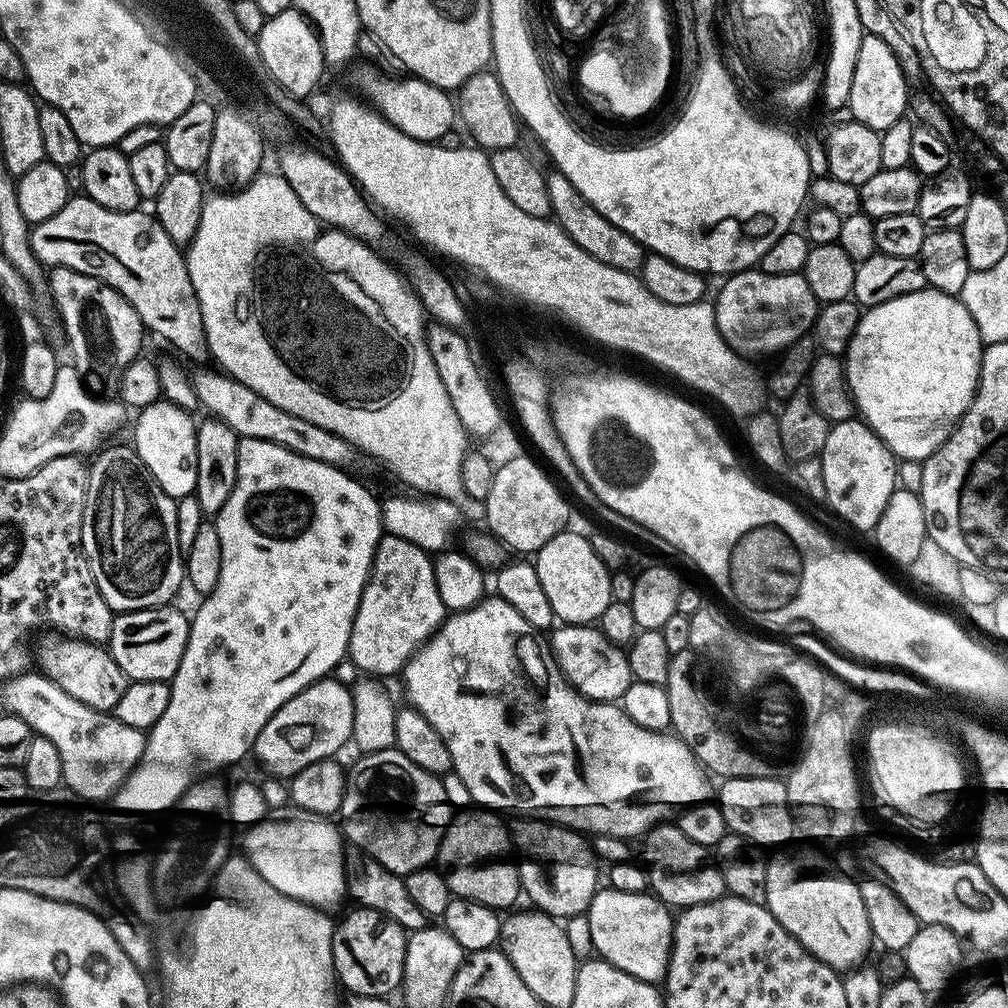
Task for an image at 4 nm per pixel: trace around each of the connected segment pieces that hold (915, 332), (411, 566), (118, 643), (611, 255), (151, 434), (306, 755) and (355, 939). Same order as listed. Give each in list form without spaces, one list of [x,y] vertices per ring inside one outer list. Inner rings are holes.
[[[926,286],[921,292],[902,294],[890,302],[867,309],[861,315],[860,325],[846,353],[848,386],[859,415],[893,456],[901,461],[927,460],[944,443],[972,404],[980,384],[980,362],[985,347],[964,301],[939,292],[937,288]]]
[[[381,535],[348,639],[347,655],[362,673],[376,678],[397,675],[413,652],[444,622],[446,609],[438,594],[433,563],[428,552],[406,542],[406,538]]]
[[[176,606],[143,608],[133,612],[121,612],[113,615],[112,628],[106,641],[106,651],[118,662],[129,681],[163,680],[171,681],[182,662],[186,650],[189,617],[183,616]]]
[[[552,170],[547,173],[546,179],[555,223],[564,229],[564,233],[578,247],[586,250],[586,254],[590,254],[590,258],[598,258],[598,262],[602,262],[614,270],[636,274],[643,269],[646,259],[646,249],[643,244],[636,241],[630,234],[626,234],[626,230],[614,226],[591,202],[582,198],[579,190],[563,174]]]
[[[161,398],[156,403],[139,409],[136,420],[136,441],[134,447],[140,461],[148,468],[149,474],[160,483],[167,496],[181,498],[193,495],[198,478],[196,461],[197,421],[176,404],[169,404]],[[193,419],[193,420],[192,420]]]
[[[333,678],[318,680],[294,694],[262,726],[254,745],[257,756],[276,776],[291,778],[319,760],[337,755],[344,743],[353,739],[352,693]]]
[[[353,907],[353,912],[344,921],[337,923],[332,930],[332,961],[336,967],[336,978],[341,985],[344,984],[353,993],[353,997],[374,996],[388,998],[392,991],[401,987],[404,979],[404,959],[406,958],[406,946],[409,933],[394,918],[390,918],[384,912],[373,908]]]

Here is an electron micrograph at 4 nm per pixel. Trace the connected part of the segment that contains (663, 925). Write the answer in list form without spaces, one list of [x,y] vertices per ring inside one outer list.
[[[604,886],[590,902],[586,915],[593,949],[603,959],[639,980],[660,982],[667,977],[674,916],[659,898],[643,892],[622,894],[622,890]]]

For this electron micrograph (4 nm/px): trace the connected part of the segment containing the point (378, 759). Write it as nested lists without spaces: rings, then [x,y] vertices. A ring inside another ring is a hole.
[[[394,746],[359,758],[350,768],[350,799],[345,798],[339,810],[341,817],[349,815],[348,821],[342,824],[343,835],[365,848],[371,859],[386,866],[395,876],[429,867],[454,815],[444,789],[445,781],[431,776],[422,766],[414,766]],[[352,804],[356,812],[352,812]]]

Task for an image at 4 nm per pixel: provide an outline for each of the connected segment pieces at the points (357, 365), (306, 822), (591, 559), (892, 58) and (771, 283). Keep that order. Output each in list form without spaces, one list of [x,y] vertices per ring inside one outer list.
[[[261,174],[243,192],[226,194],[216,199],[220,200],[209,199],[205,203],[196,236],[186,250],[190,282],[193,283],[193,288],[197,292],[198,302],[201,304],[202,322],[204,323],[205,338],[211,359],[213,361],[216,359],[221,364],[219,367],[229,376],[236,379],[238,383],[244,384],[250,390],[254,390],[262,398],[269,400],[274,406],[286,410],[286,414],[294,414],[298,418],[304,418],[306,422],[312,422],[314,426],[320,426],[322,430],[332,432],[338,438],[353,444],[363,455],[365,452],[366,455],[373,456],[376,460],[381,460],[402,483],[409,484],[410,487],[417,488],[420,492],[429,492],[432,496],[441,496],[442,499],[449,500],[452,504],[464,504],[464,512],[468,516],[474,515],[475,512],[479,513],[482,508],[481,501],[468,499],[466,490],[462,486],[462,458],[464,453],[469,451],[470,448],[470,444],[468,444],[468,440],[470,441],[469,433],[465,431],[458,414],[454,410],[454,406],[450,402],[450,398],[446,394],[446,386],[442,386],[442,378],[438,378],[438,370],[434,366],[434,358],[430,358],[430,350],[425,337],[422,335],[422,328],[420,332],[419,324],[422,324],[422,317],[416,312],[416,304],[412,304],[412,300],[408,300],[408,296],[404,296],[404,292],[400,292],[400,284],[396,284],[396,280],[392,280],[392,272],[387,272],[380,264],[376,264],[376,260],[372,260],[372,256],[368,256],[368,252],[364,252],[364,248],[356,248],[356,244],[348,244],[348,240],[344,240],[344,236],[316,236],[316,224],[312,224],[312,216],[308,216],[308,212],[304,212],[304,208],[300,208],[300,204],[296,204],[296,196],[292,196],[290,185],[280,174],[275,174],[275,176]]]
[[[296,814],[289,820],[265,818],[247,829],[244,852],[251,871],[262,874],[274,890],[290,898],[311,904],[319,910],[331,910],[335,904],[346,900],[350,880],[344,877],[345,837],[341,829],[332,825],[331,819],[313,814]]]
[[[565,530],[550,538],[550,542],[535,553],[534,567],[542,590],[546,590],[546,598],[550,598],[550,606],[554,606],[557,621],[568,626],[588,626],[599,621],[613,602],[610,569],[594,554],[587,535],[579,536],[572,531]]]
[[[865,34],[858,46],[858,62],[854,62],[854,82],[850,82],[850,98],[847,106],[853,111],[855,123],[865,124],[873,128],[875,132],[885,132],[894,122],[905,119],[906,113],[910,108],[910,89],[905,72],[890,46],[882,42],[882,38],[874,38]]]
[[[745,270],[729,275],[725,280],[728,281],[721,286],[720,293],[717,294],[716,300],[714,299],[716,325],[729,348],[741,358],[772,356],[775,352],[787,353],[797,340],[809,335],[810,329],[816,323],[818,301],[806,278],[799,272],[775,276],[759,270]]]

